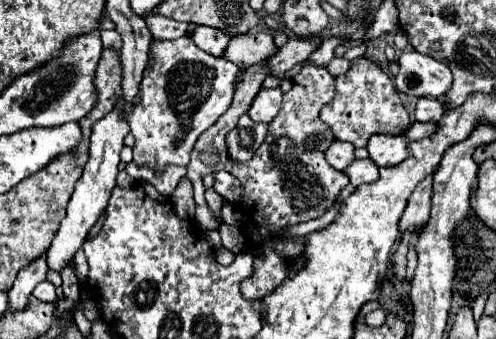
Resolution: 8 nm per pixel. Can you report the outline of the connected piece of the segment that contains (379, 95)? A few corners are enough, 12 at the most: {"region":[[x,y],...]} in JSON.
{"region":[[367,56],[335,78],[321,108],[337,140],[411,124],[395,84]]}

